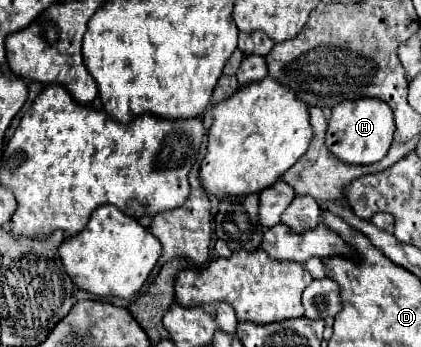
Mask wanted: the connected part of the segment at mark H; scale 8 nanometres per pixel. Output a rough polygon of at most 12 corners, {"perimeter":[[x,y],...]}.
{"perimeter":[[375,98],[333,108],[325,144],[347,164],[379,162],[395,132]]}

